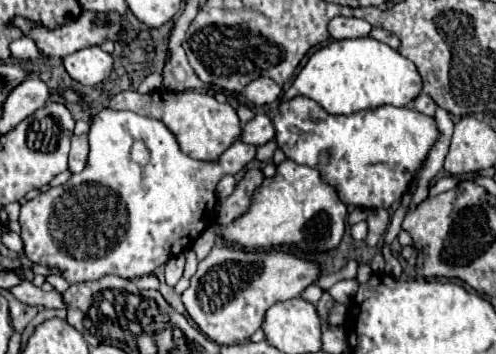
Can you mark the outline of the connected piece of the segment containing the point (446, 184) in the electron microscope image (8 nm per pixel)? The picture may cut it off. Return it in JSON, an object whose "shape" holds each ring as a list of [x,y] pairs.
{"shape":[[[446,176],[441,179],[439,179],[435,185],[433,185],[429,189],[429,197],[433,197],[434,195],[440,194],[442,192],[445,192],[447,190],[452,190],[461,182],[460,179],[452,177],[452,176]]]}

